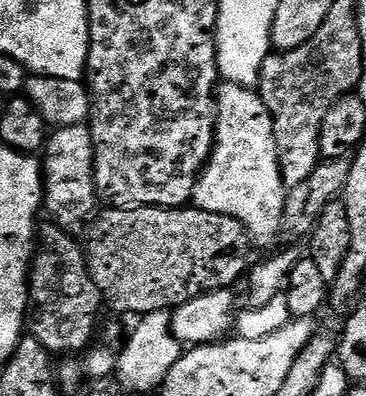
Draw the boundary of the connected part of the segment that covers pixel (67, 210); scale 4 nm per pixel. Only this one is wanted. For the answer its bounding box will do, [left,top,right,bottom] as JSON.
[45,124,97,233]

